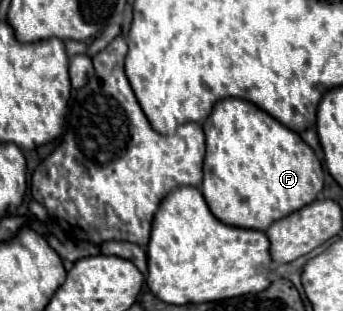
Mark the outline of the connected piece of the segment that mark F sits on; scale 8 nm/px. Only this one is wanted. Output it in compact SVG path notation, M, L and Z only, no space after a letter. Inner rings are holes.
M224 98L214 104L214 110L208 120L204 120L202 128L206 134L202 194L210 212L224 224L264 232L272 222L314 202L320 194L324 186L324 172L314 150L294 130L284 128L256 104L240 98Z

